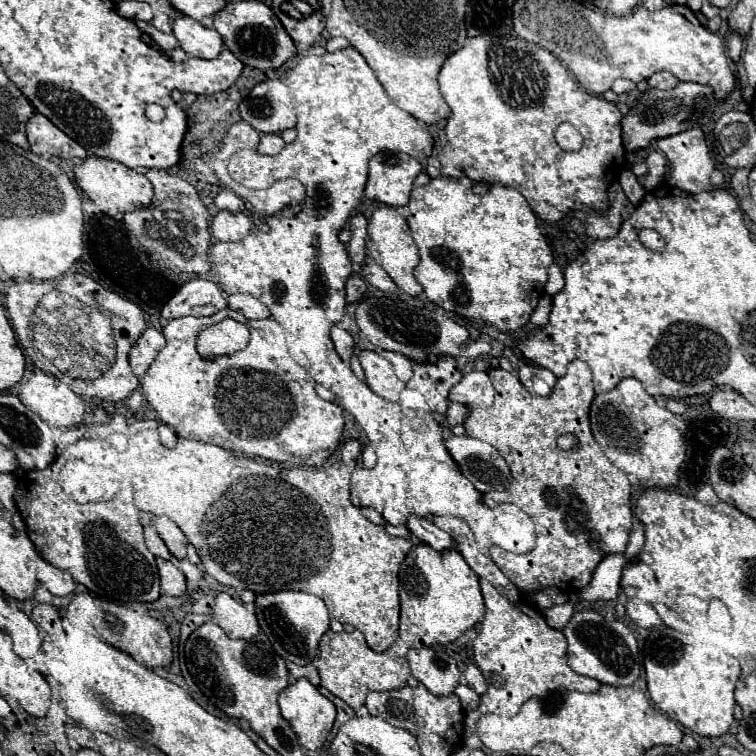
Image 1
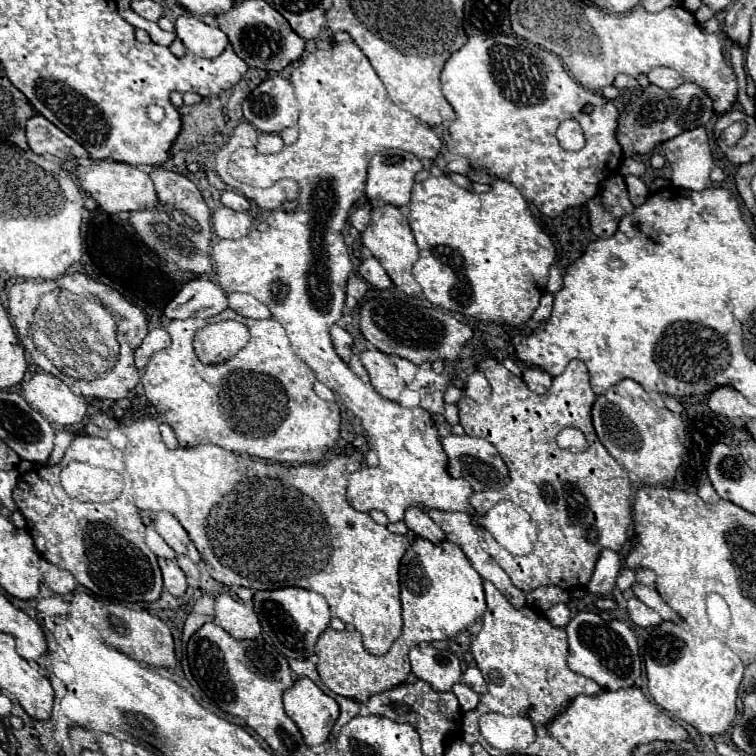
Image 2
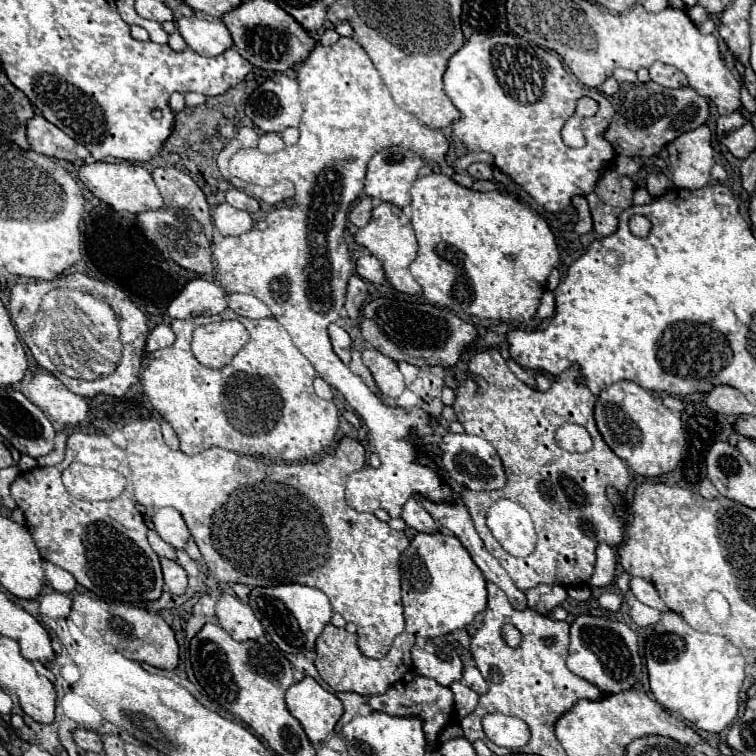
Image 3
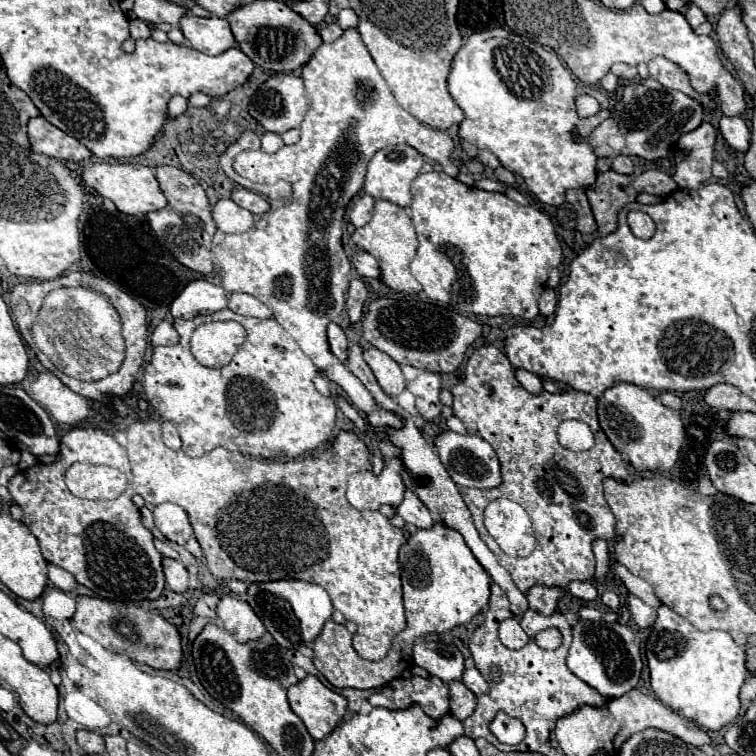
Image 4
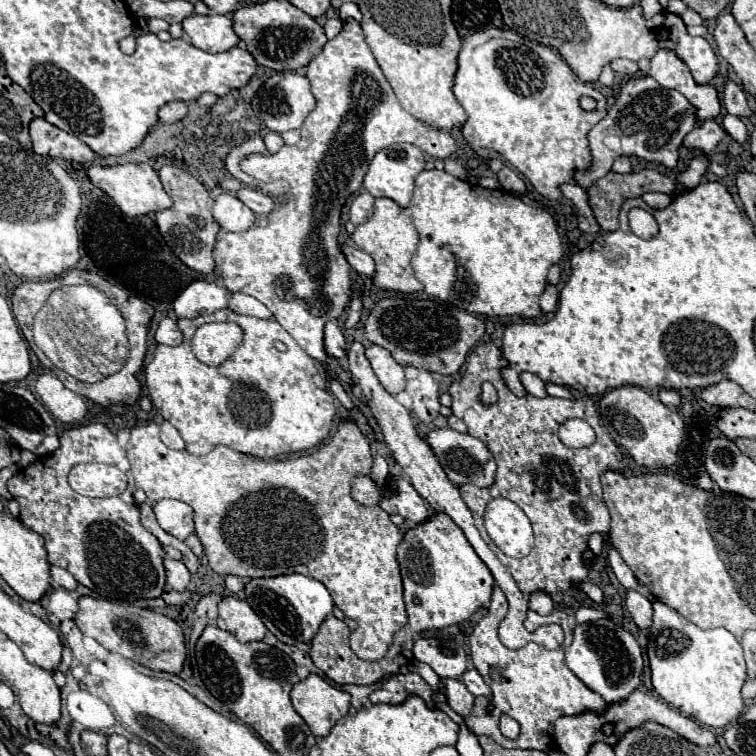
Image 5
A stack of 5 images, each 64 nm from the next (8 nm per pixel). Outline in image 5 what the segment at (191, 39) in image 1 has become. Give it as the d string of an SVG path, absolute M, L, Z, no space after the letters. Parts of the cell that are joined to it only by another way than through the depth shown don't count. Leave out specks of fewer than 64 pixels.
M192 14L182 20L182 28L190 36L190 42L196 48L210 52L210 54L226 52L240 44L240 36L236 36L230 16Z

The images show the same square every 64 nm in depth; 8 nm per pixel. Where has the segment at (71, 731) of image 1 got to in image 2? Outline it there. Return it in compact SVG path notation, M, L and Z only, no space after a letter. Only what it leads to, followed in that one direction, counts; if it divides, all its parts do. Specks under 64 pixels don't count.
M74 726L74 728L70 728L70 738L72 738L74 742L78 742L78 744L80 744L82 748L86 748L86 750L98 750L98 748L100 748L100 744L98 744L98 740L96 740L96 734L94 734L92 730Z

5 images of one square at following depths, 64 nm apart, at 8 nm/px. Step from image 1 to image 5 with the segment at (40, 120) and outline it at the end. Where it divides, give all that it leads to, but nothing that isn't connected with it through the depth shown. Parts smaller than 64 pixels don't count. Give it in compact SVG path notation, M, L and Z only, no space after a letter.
M44 118L32 120L30 138L34 152L40 156L52 156L74 162L92 162L96 156L80 138L52 126Z

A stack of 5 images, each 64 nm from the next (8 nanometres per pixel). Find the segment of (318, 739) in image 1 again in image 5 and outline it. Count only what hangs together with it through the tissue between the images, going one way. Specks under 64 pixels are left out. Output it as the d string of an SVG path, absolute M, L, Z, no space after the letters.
M310 674L292 688L292 706L306 720L314 736L326 736L330 728L348 714L350 694L326 682L318 674Z

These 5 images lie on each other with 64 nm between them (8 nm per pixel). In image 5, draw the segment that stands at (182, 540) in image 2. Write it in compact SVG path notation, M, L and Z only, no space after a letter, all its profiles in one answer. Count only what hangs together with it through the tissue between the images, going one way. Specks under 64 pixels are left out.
M160 500L154 504L154 514L158 524L178 540L186 540L194 532L194 512L182 500Z

